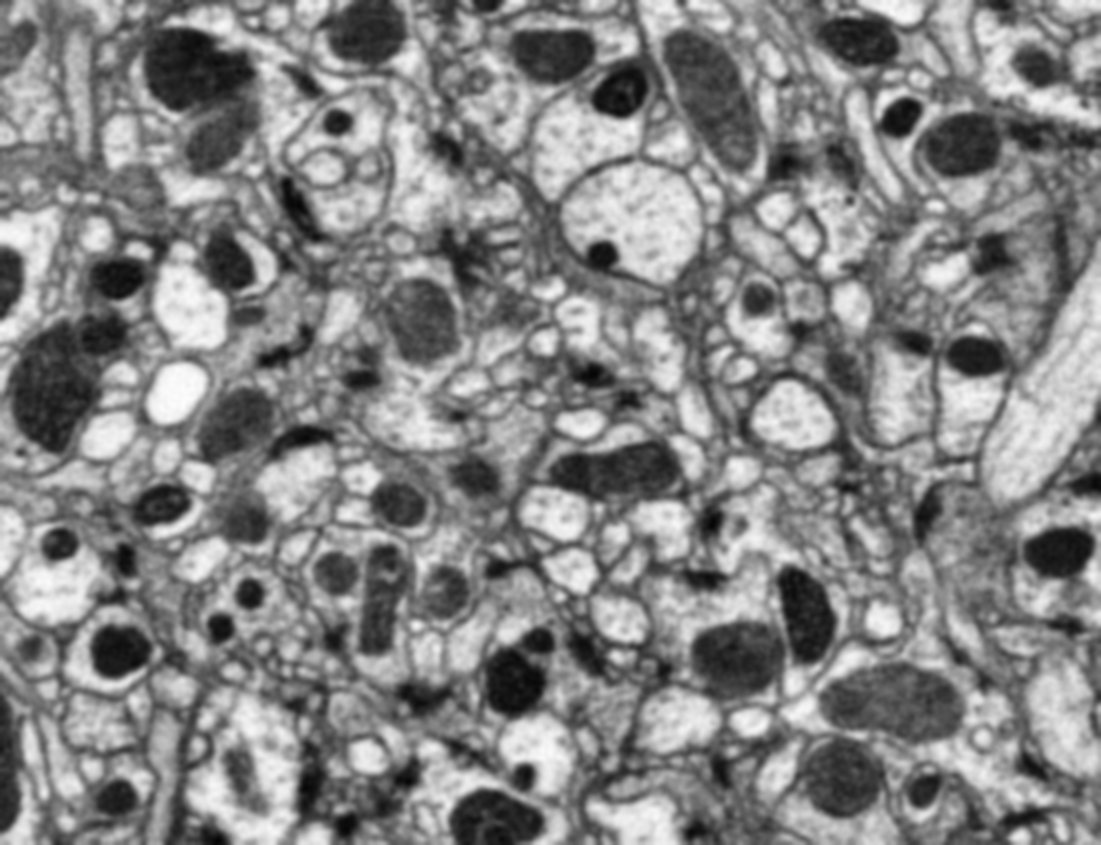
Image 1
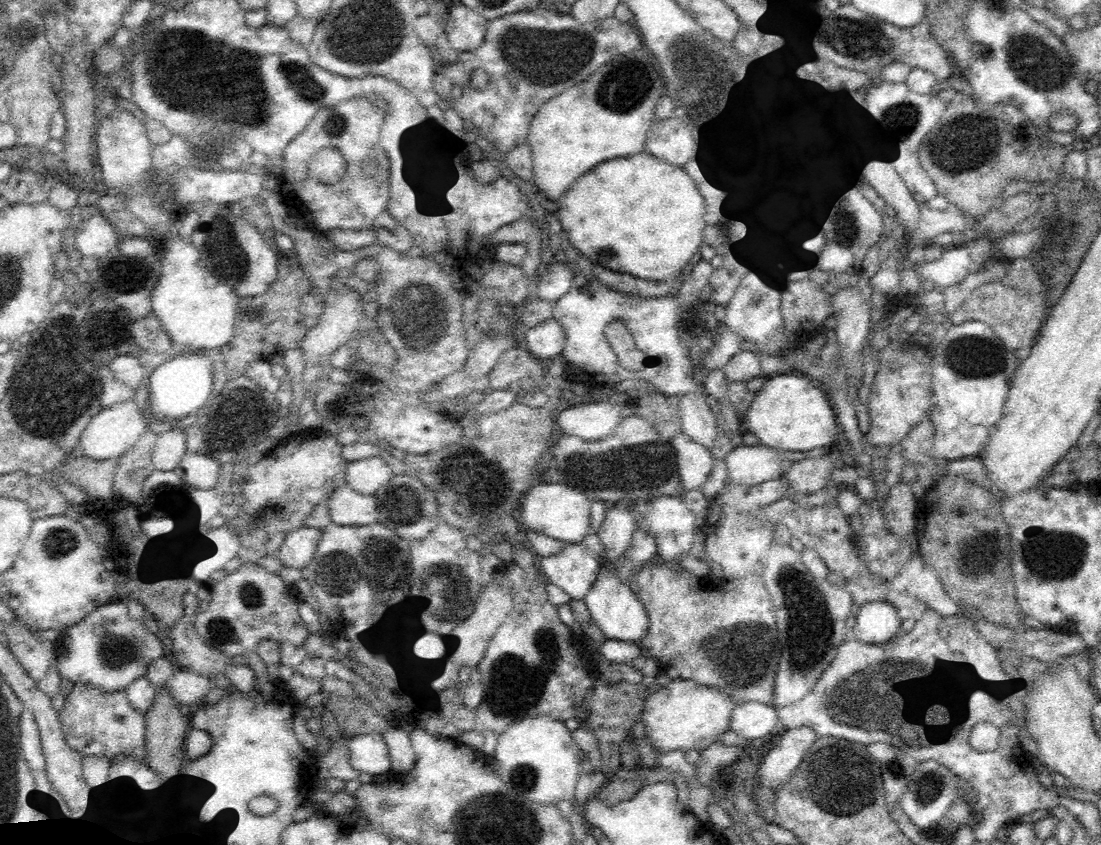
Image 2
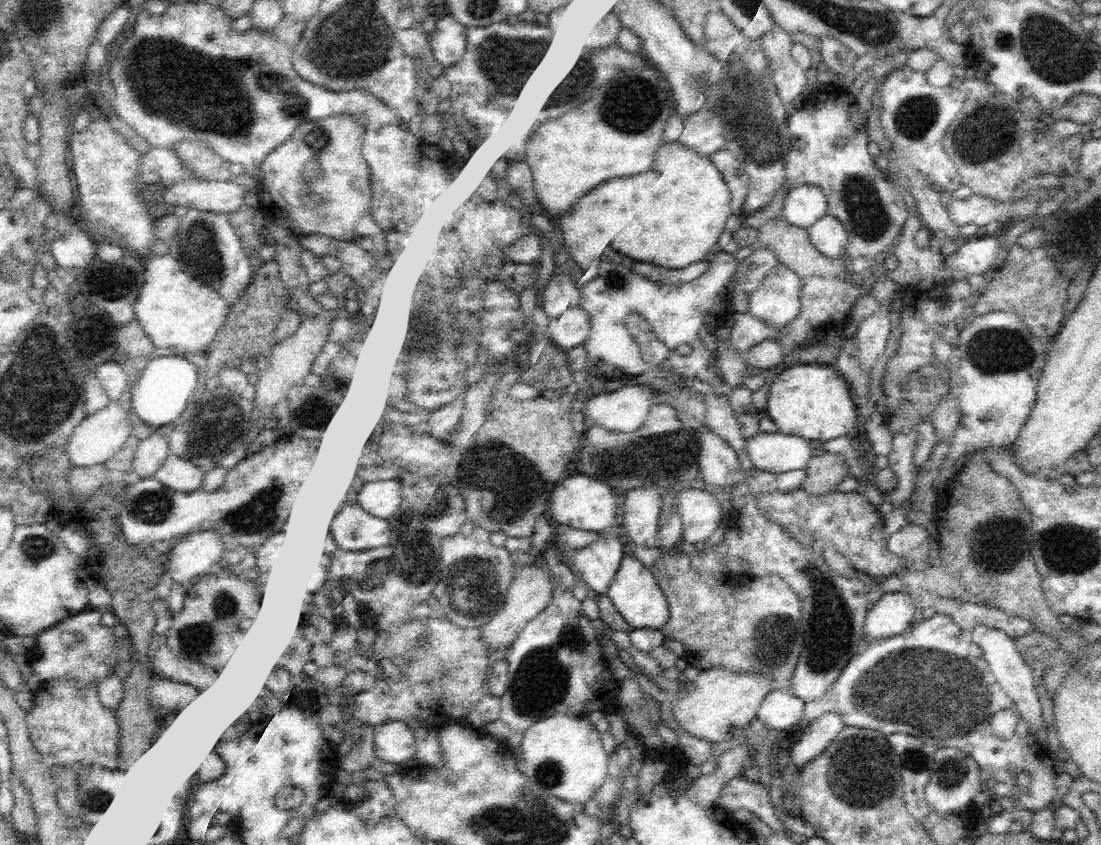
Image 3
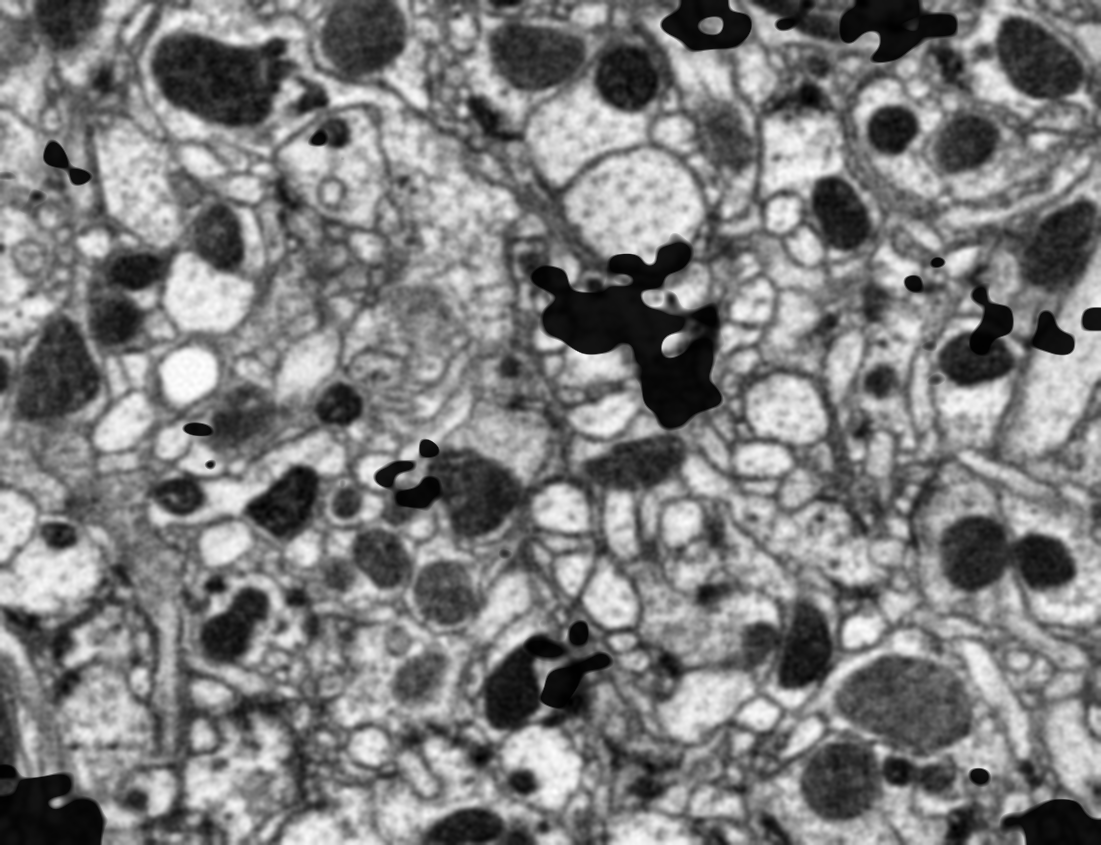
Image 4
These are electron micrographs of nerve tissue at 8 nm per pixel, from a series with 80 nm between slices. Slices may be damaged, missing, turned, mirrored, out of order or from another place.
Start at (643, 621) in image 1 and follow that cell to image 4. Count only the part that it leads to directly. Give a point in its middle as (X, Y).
(609, 598)

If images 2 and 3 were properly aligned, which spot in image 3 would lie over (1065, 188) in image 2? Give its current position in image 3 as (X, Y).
(1086, 179)

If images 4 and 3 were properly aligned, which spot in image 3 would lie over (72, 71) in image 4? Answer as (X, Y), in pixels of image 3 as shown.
(47, 78)

